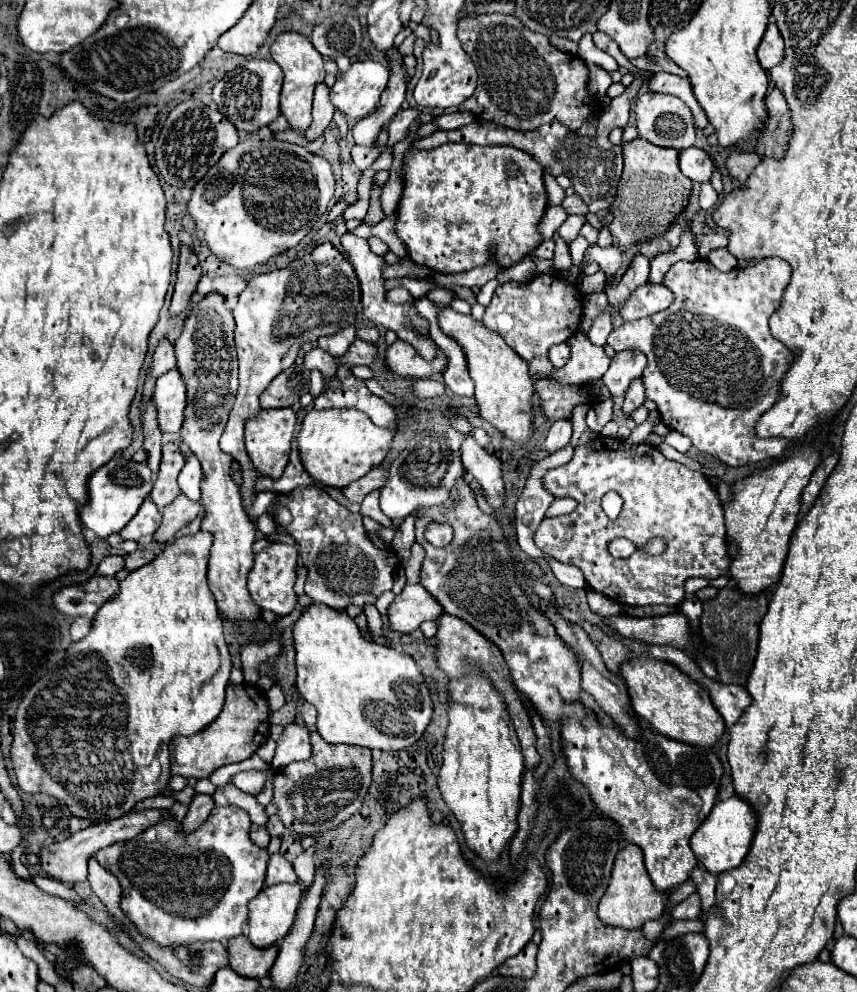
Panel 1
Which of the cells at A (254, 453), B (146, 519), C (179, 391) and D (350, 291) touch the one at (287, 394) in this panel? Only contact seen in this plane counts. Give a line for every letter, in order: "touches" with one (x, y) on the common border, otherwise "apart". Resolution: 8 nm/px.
A: touches (275, 408)
B: apart
C: apart
D: touches (271, 382)

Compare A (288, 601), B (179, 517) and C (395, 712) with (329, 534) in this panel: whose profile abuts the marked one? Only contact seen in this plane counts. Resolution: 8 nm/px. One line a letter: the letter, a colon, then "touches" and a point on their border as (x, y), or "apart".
A: touches (298, 553)
B: apart
C: touches (329, 606)

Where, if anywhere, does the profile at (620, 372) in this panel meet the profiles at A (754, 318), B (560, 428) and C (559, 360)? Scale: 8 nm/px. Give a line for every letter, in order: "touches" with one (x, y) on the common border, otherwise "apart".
A: touches (642, 352)
B: apart
C: apart

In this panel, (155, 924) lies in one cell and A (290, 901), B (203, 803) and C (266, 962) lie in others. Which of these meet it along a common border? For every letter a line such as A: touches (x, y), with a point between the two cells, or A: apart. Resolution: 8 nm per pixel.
A: touches (249, 902)
B: touches (198, 827)
C: touches (233, 937)

